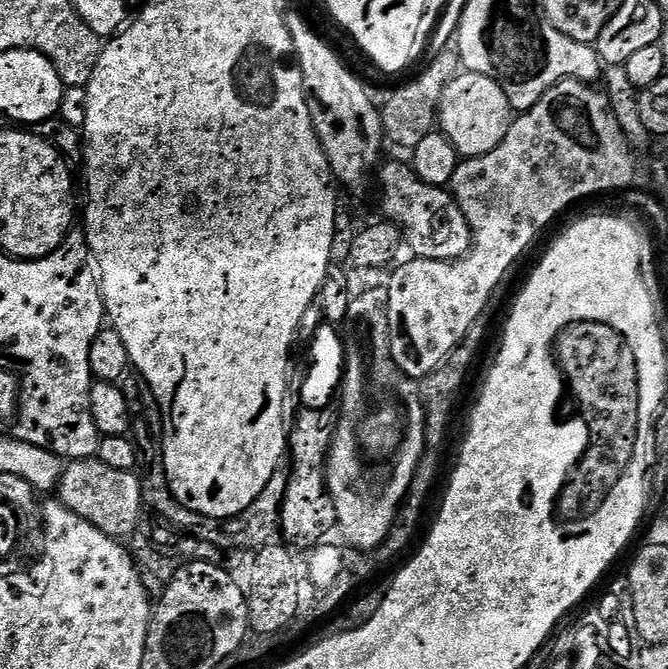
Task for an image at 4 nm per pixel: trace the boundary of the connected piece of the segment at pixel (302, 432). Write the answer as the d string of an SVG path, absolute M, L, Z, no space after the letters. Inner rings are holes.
M330 403L320 410L304 408L300 410L294 430L288 439L289 457L295 465L290 470L288 486L282 503L279 527L282 536L290 538L294 544L303 544L308 550L320 544L330 530L337 527L337 512L326 487L324 469L334 431L340 418L340 407Z

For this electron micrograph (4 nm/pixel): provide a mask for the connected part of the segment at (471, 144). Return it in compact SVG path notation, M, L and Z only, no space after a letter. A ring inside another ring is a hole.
M464 72L456 75L446 86L440 99L438 128L448 137L448 141L455 146L461 157L481 156L494 150L508 132L509 123L510 109L506 94L502 94L500 87L490 78Z

